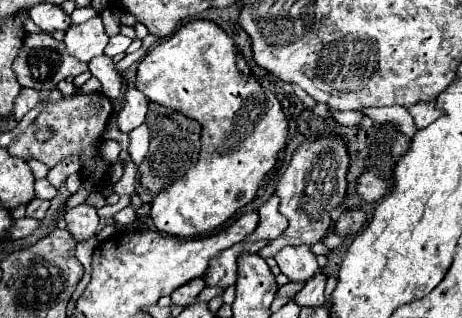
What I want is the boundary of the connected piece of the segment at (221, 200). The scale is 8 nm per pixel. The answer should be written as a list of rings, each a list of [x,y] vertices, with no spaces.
[[[190,20],[172,36],[162,40],[156,48],[152,48],[138,64],[136,86],[148,100],[166,108],[174,108],[176,112],[200,122],[202,126],[202,150],[198,162],[178,182],[162,188],[150,204],[150,216],[156,228],[164,234],[180,238],[196,238],[218,230],[240,208],[254,200],[262,178],[272,170],[278,152],[286,144],[288,122],[278,98],[264,90],[256,78],[236,70],[234,42],[212,20]]]

